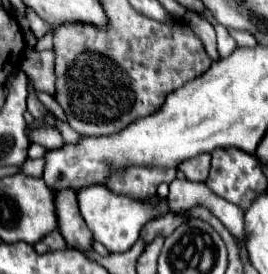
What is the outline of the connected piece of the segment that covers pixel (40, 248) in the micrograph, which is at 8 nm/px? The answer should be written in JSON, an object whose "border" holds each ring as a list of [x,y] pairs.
{"border":[[[54,229],[54,231],[50,231],[50,233],[48,233],[44,239],[40,239],[40,241],[34,245],[34,249],[36,249],[38,253],[62,251],[62,249],[66,249],[66,241],[62,239],[60,231],[58,231],[58,229]]]}

